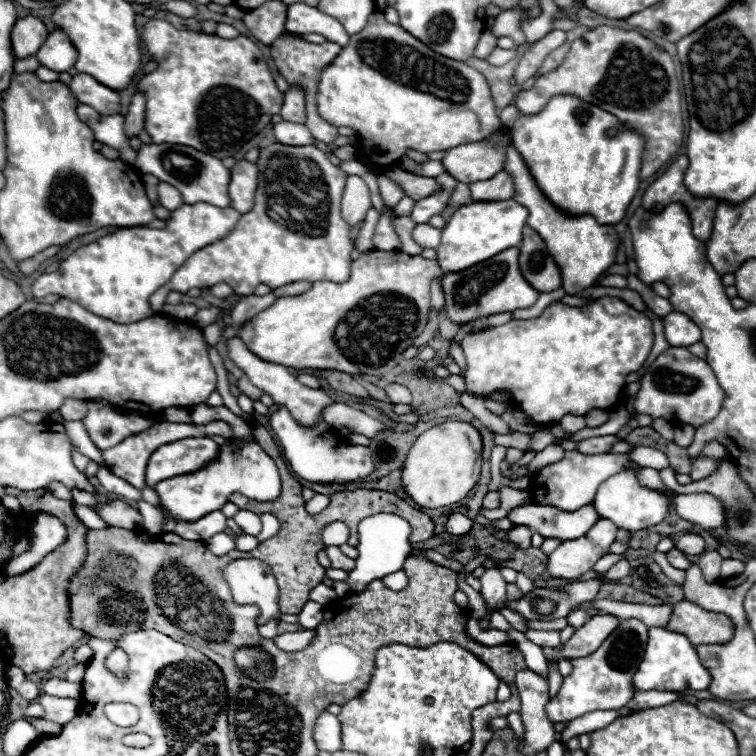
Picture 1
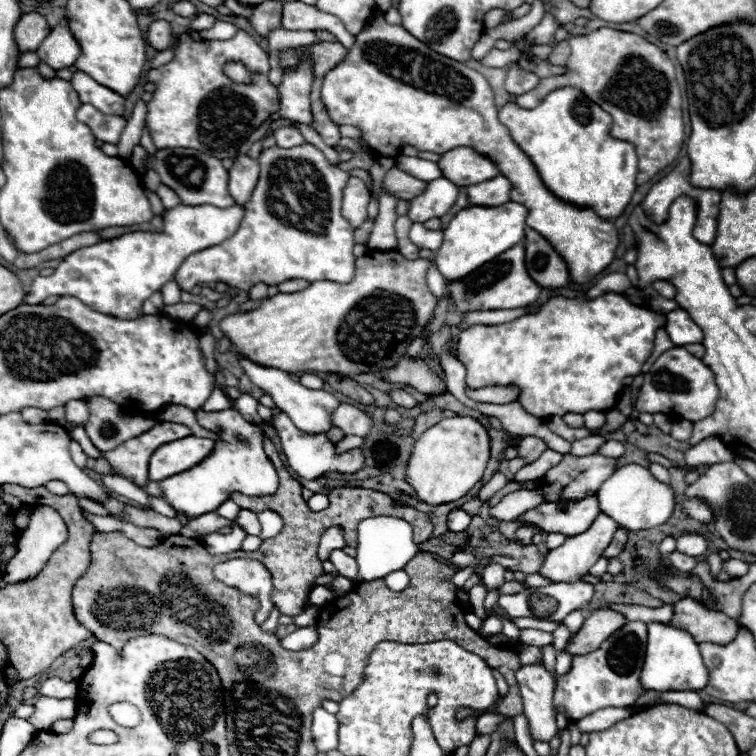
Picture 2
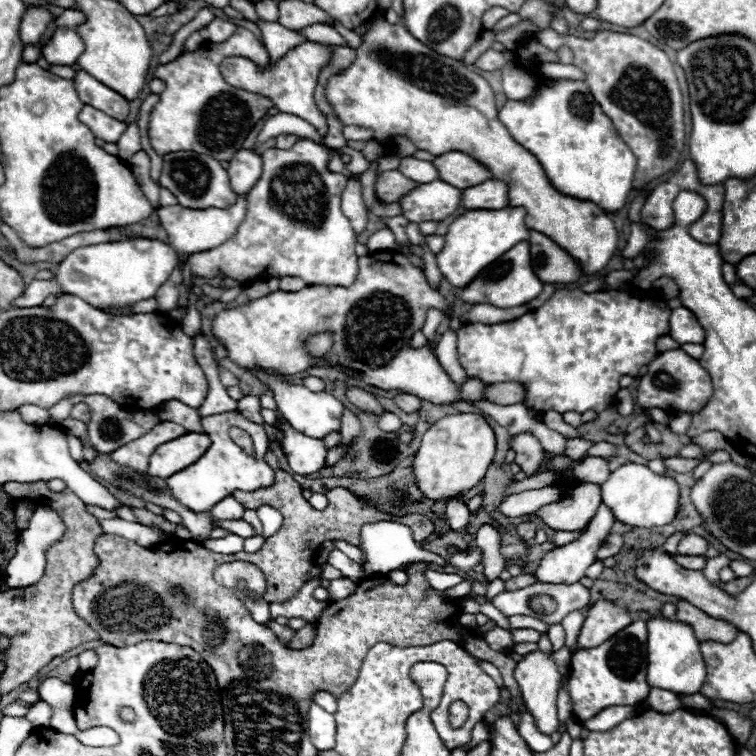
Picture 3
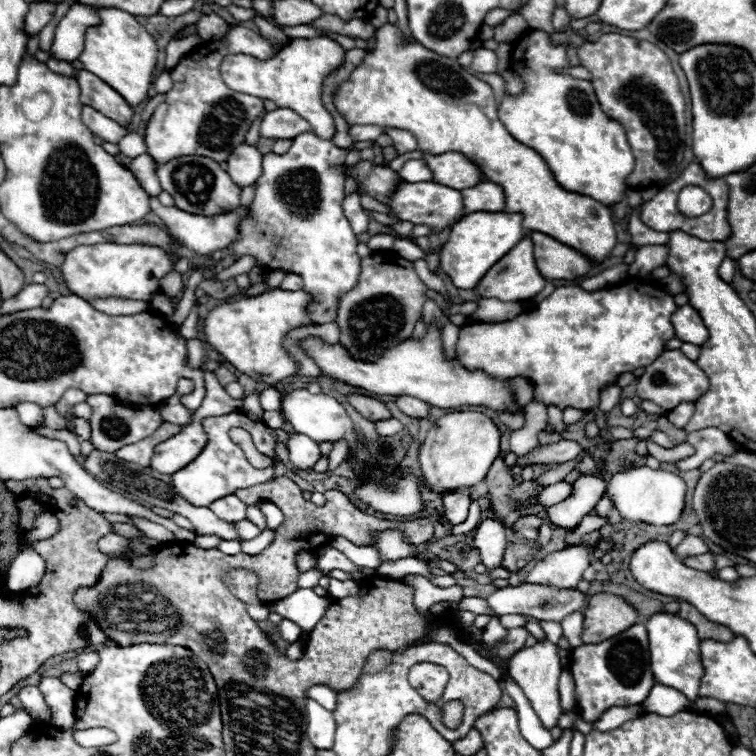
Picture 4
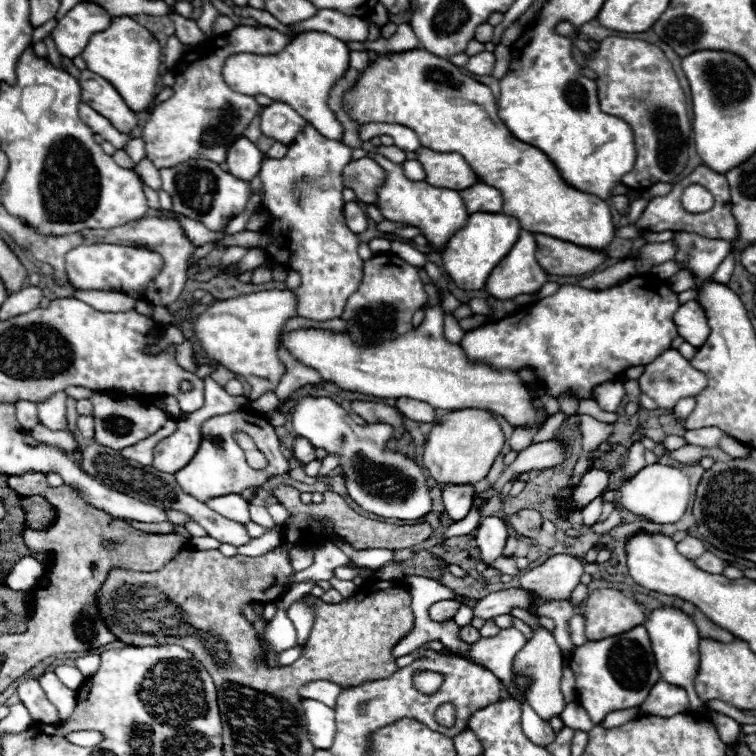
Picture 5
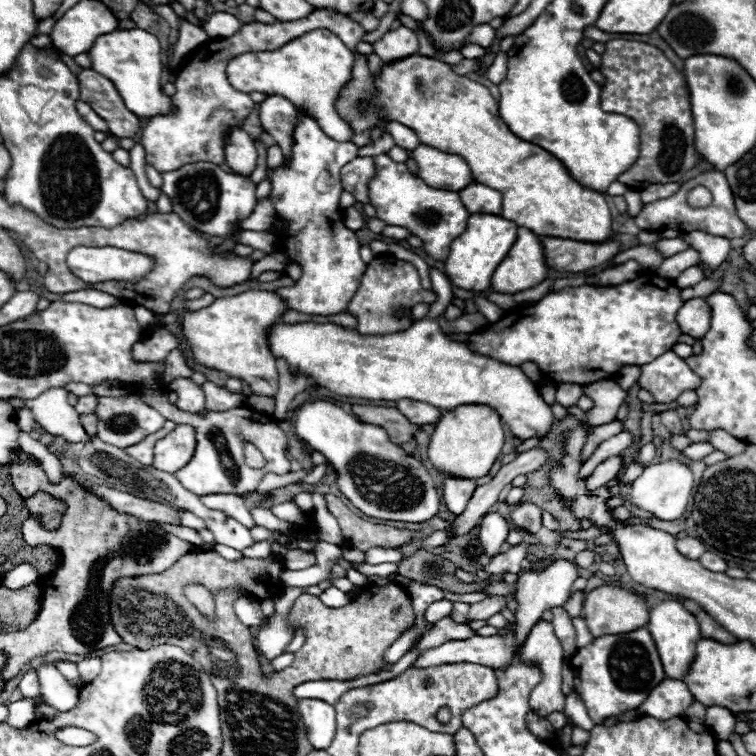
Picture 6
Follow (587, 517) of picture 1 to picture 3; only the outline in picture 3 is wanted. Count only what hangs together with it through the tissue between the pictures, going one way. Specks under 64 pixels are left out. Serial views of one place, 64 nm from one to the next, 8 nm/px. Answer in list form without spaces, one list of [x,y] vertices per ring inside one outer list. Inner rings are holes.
[[[580,486],[566,498],[538,508],[534,514],[552,530],[584,530],[600,506],[600,486]]]

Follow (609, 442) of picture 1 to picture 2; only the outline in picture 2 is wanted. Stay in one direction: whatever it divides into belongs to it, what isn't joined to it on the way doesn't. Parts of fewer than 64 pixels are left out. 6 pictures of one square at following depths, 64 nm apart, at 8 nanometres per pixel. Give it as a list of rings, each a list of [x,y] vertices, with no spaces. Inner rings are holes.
[[[588,436],[588,438],[582,438],[582,440],[576,440],[572,442],[572,454],[574,456],[588,456],[588,454],[596,454],[598,448],[606,442],[606,438],[602,436]]]

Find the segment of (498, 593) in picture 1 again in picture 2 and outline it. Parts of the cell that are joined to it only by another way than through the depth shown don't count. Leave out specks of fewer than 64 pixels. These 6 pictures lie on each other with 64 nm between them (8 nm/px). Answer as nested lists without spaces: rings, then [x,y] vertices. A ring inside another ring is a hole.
[[[490,562],[484,570],[482,570],[482,584],[486,586],[486,590],[500,590],[504,584],[504,566]]]

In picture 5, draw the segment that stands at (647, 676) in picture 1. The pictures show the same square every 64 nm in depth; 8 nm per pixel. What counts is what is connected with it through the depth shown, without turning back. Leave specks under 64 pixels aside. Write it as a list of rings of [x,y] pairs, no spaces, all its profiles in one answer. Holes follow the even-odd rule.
[[[664,606],[664,608],[652,610],[648,620],[644,622],[644,626],[652,638],[652,652],[654,652],[656,668],[658,668],[662,680],[686,690],[686,694],[690,698],[690,710],[688,710],[690,714],[704,714],[702,702],[694,690],[694,678],[698,672],[698,664],[700,664],[700,654],[698,654],[700,634],[698,634],[696,624],[682,610]]]

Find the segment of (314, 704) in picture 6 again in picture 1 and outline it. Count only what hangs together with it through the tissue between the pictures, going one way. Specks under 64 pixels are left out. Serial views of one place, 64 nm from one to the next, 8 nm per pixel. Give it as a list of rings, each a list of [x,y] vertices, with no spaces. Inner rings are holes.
[[[322,712],[316,718],[316,724],[314,724],[314,742],[316,742],[318,750],[324,750],[324,752],[342,750],[340,720],[334,714]]]

